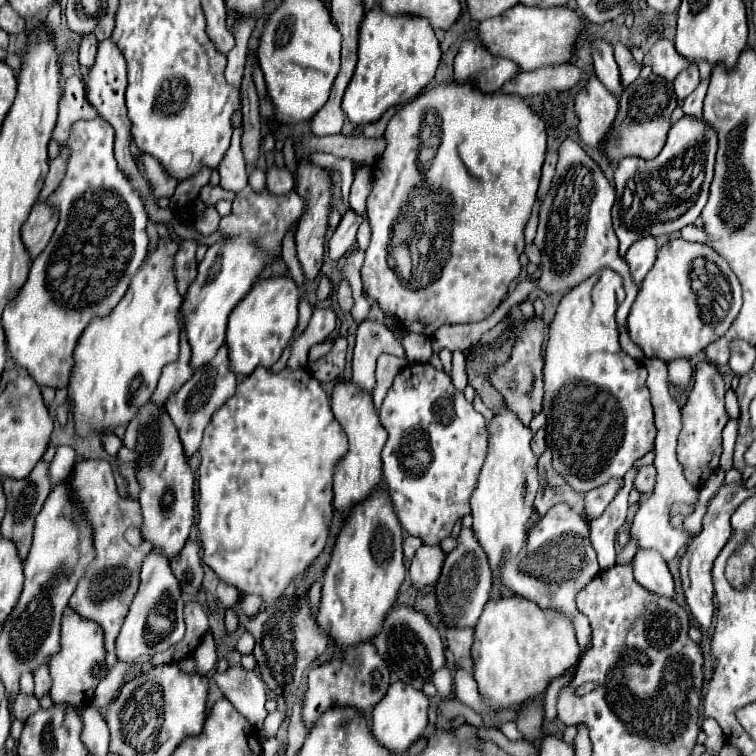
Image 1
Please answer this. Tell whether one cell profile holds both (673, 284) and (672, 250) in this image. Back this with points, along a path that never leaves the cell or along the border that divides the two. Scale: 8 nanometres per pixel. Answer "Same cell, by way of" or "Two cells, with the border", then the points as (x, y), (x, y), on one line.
Same cell, by way of (678, 274)

